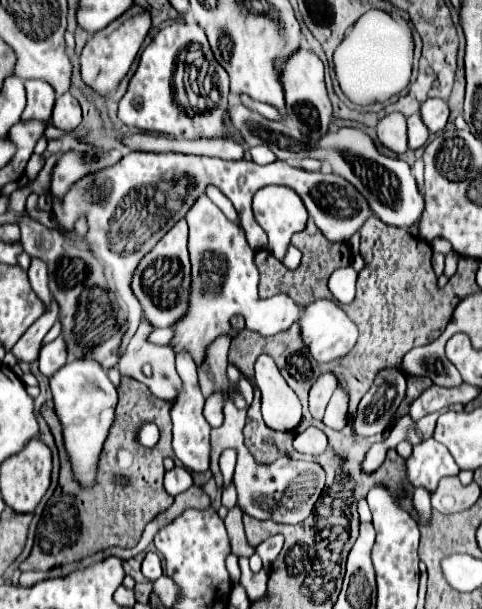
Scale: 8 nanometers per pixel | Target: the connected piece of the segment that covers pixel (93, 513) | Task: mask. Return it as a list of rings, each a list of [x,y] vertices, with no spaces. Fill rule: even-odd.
[[[121,376],[119,384],[119,404],[115,408],[115,420],[109,428],[109,436],[103,444],[103,452],[99,456],[97,482],[91,488],[79,488],[75,478],[71,476],[71,464],[67,464],[67,452],[61,456],[61,474],[59,486],[55,490],[55,498],[49,500],[45,508],[45,516],[39,524],[39,538],[35,538],[35,546],[31,556],[19,566],[21,572],[27,570],[51,570],[55,566],[81,560],[97,550],[105,550],[109,546],[133,548],[147,522],[151,522],[161,510],[173,503],[163,487],[163,458],[173,458],[175,465],[182,465],[171,450],[171,400],[159,400],[147,392],[145,384],[131,380],[129,376]],[[141,422],[155,422],[159,426],[161,438],[157,446],[145,448],[135,442],[135,430]],[[115,476],[127,476],[129,484],[119,488],[113,484]]]

